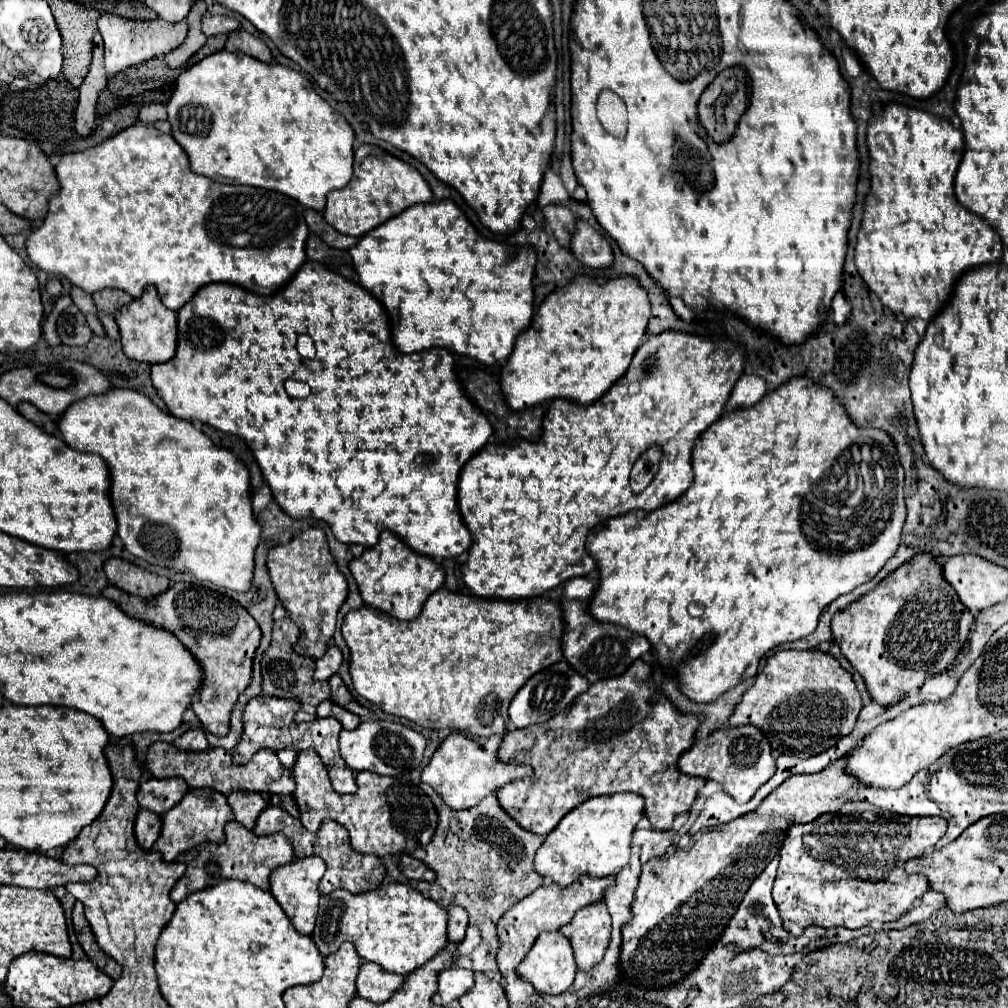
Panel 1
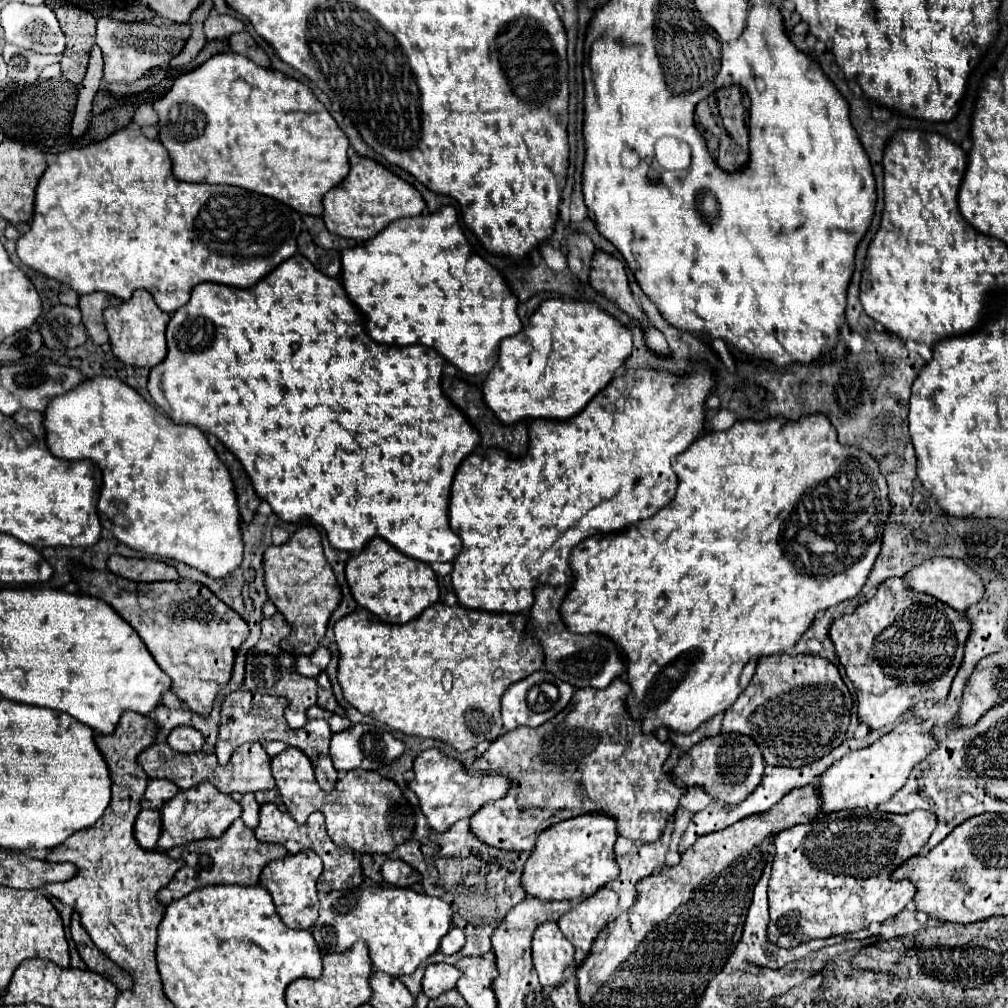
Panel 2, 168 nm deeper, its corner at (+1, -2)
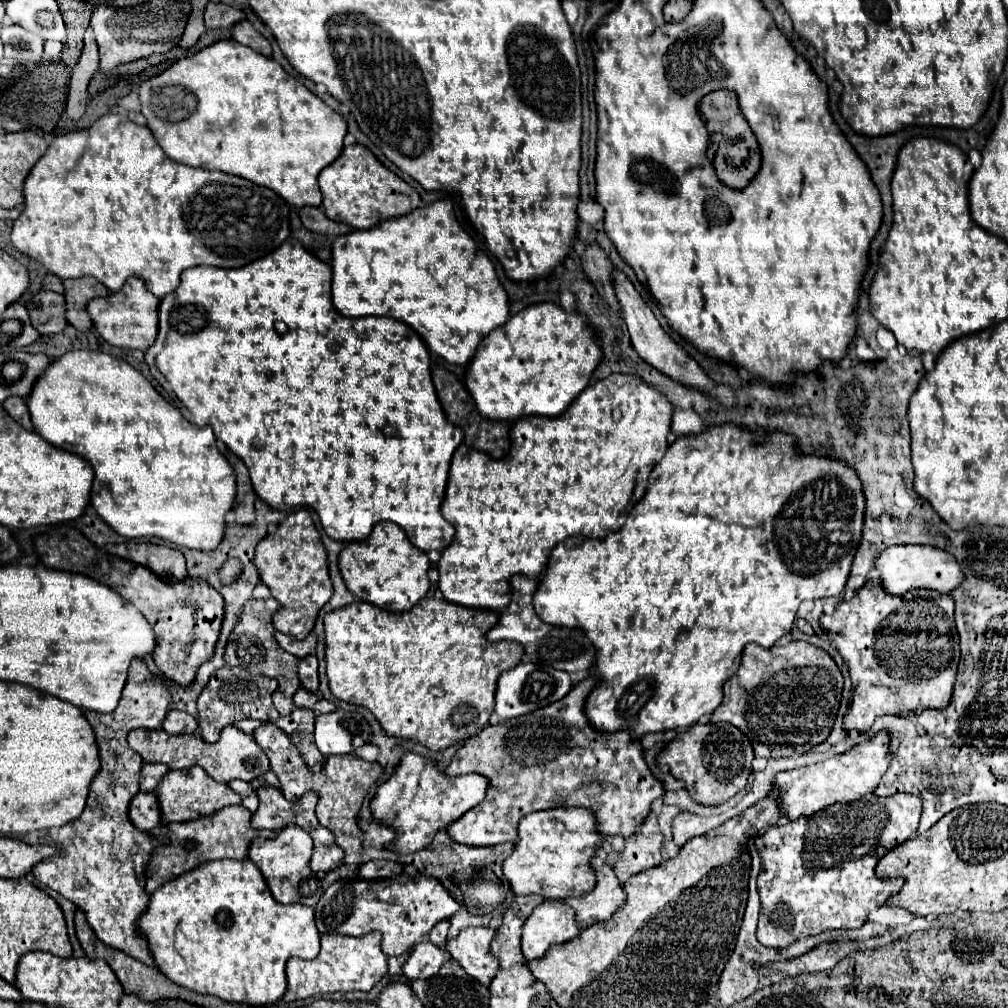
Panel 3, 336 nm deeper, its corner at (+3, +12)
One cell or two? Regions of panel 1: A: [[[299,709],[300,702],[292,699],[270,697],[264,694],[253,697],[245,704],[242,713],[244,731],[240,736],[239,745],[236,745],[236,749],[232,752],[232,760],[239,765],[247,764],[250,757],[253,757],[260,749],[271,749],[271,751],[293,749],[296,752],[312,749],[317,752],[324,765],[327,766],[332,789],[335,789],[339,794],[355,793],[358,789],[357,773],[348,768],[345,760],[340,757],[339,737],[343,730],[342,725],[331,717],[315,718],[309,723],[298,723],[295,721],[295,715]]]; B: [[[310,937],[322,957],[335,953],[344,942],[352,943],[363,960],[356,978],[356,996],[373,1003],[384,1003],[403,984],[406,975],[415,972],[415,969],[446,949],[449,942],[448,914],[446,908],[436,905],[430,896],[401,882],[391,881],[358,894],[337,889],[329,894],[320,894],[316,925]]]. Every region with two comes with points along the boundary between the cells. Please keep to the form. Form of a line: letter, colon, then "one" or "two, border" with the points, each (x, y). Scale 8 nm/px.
A: one
B: two, border (363, 961), (371, 961), (379, 964), (387, 971), (396, 972), (404, 976)

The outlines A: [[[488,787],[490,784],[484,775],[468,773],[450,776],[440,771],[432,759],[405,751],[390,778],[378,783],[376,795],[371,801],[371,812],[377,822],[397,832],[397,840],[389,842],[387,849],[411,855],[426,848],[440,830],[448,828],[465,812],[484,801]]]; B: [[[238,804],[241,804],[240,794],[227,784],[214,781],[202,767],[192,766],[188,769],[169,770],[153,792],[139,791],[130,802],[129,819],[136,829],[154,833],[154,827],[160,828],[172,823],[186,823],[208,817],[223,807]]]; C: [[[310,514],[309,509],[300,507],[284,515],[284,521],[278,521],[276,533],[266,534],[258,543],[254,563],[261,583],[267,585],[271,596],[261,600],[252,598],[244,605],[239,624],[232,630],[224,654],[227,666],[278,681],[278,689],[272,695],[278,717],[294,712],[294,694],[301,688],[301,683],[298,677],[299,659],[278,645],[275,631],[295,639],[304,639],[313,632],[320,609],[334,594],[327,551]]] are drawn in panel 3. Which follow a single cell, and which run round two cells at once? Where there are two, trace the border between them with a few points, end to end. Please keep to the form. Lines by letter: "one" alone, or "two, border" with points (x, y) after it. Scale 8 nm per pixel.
A: one
B: two, border (153, 792), (159, 805), (160, 823), (162, 825)
C: two, border (271, 595), (281, 608), (272, 618), (272, 624), (277, 629)

